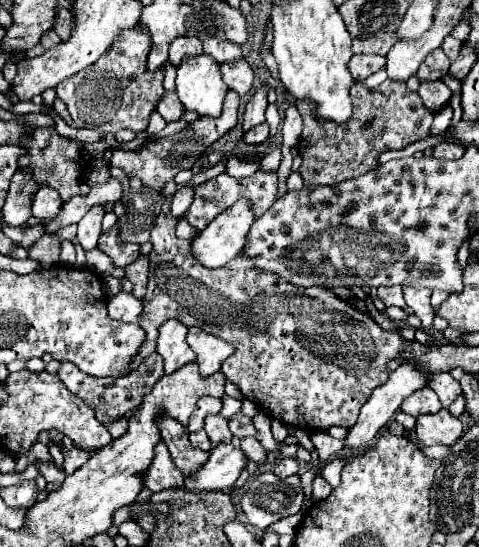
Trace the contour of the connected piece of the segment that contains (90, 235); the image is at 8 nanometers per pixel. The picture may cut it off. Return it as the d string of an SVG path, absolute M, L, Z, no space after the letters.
M97 204L81 218L79 230L77 230L77 238L79 238L79 244L83 246L83 250L97 248L97 238L101 234L103 216L105 216L105 208L101 204Z

